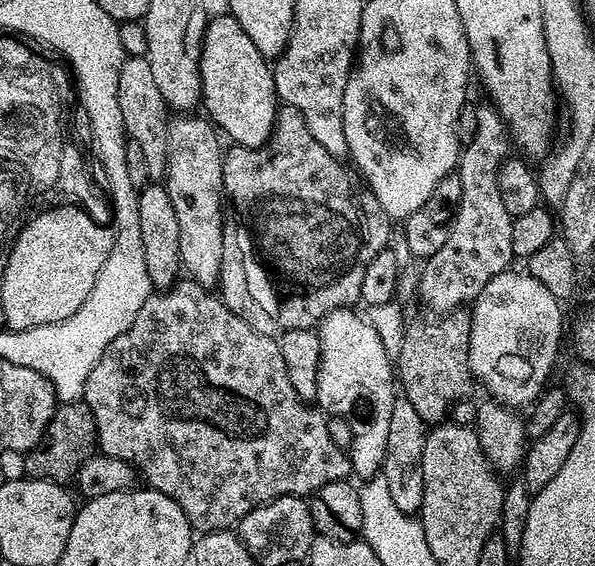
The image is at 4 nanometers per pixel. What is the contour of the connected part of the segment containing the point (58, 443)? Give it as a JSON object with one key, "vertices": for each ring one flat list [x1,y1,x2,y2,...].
{"vertices":[[84,400,63,402,51,416,39,444,25,454,27,475,30,478,69,484,76,479,81,465,94,453,97,446,95,416]]}

